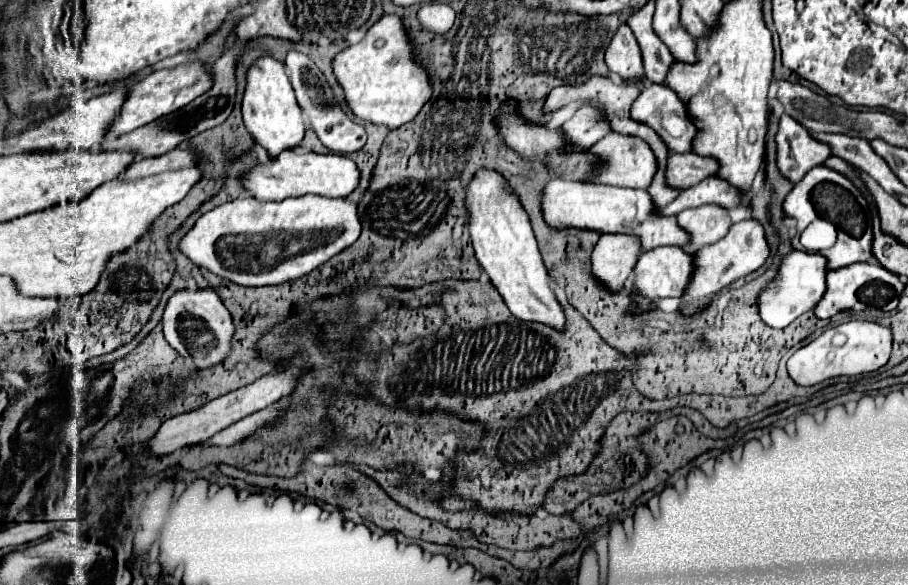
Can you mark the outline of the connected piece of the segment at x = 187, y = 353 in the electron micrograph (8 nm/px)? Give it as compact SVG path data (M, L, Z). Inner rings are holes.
M180 289L168 299L162 313L164 337L166 341L184 357L192 359L192 365L212 367L220 363L230 351L230 337L234 333L232 317L222 305L220 297L212 289Z

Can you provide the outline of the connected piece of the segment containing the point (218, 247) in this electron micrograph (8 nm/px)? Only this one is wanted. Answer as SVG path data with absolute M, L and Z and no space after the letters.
M304 195L284 201L256 201L254 197L228 201L204 213L180 239L180 251L198 267L204 267L232 283L246 287L278 285L308 275L360 235L356 203Z

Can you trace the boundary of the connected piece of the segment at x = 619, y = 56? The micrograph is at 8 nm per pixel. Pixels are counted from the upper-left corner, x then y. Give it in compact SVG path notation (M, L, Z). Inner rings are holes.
M620 25L618 31L614 31L614 37L612 37L610 45L606 47L604 61L606 61L608 69L612 73L620 75L624 81L644 77L640 47L628 25Z

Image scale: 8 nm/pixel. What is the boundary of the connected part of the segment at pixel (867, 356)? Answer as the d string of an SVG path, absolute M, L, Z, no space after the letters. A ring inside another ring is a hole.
M848 321L838 325L836 329L824 331L820 337L810 341L808 345L800 347L790 359L788 359L788 373L798 385L816 385L824 379L838 377L838 375L860 375L868 371L880 369L892 349L892 333L886 327L880 327L870 321ZM836 333L842 333L846 339L842 345L836 345L832 337Z

